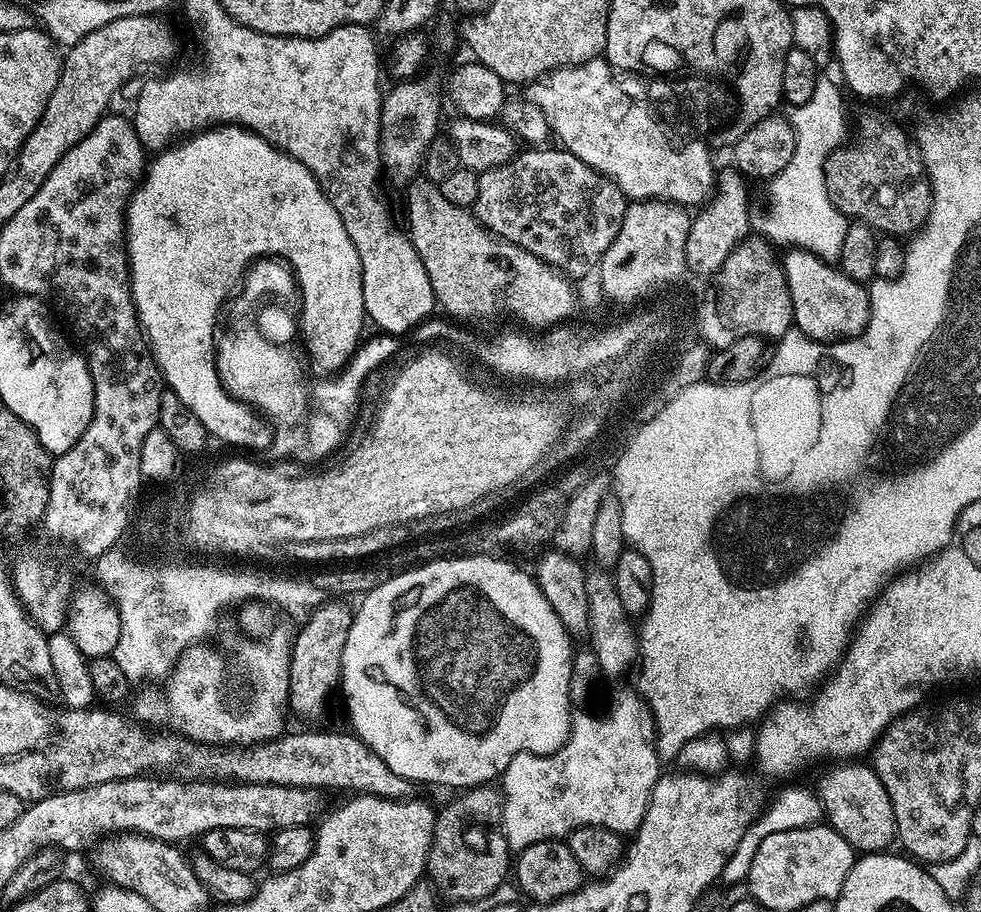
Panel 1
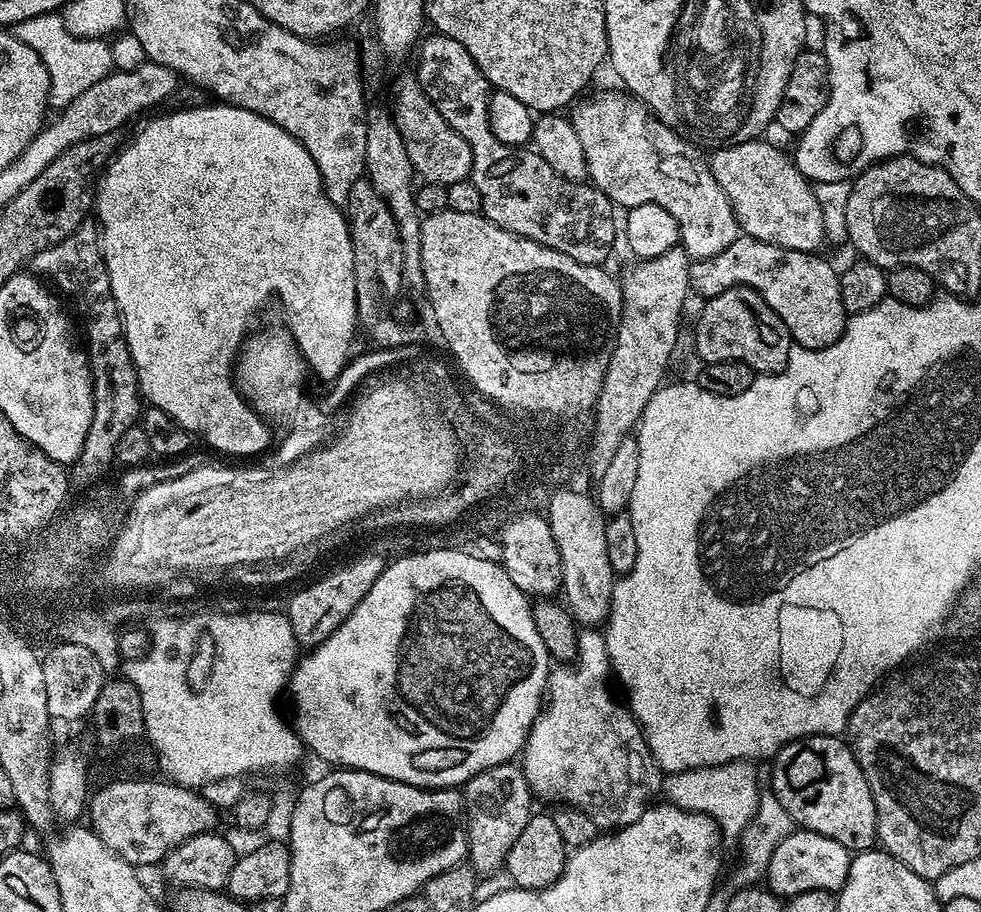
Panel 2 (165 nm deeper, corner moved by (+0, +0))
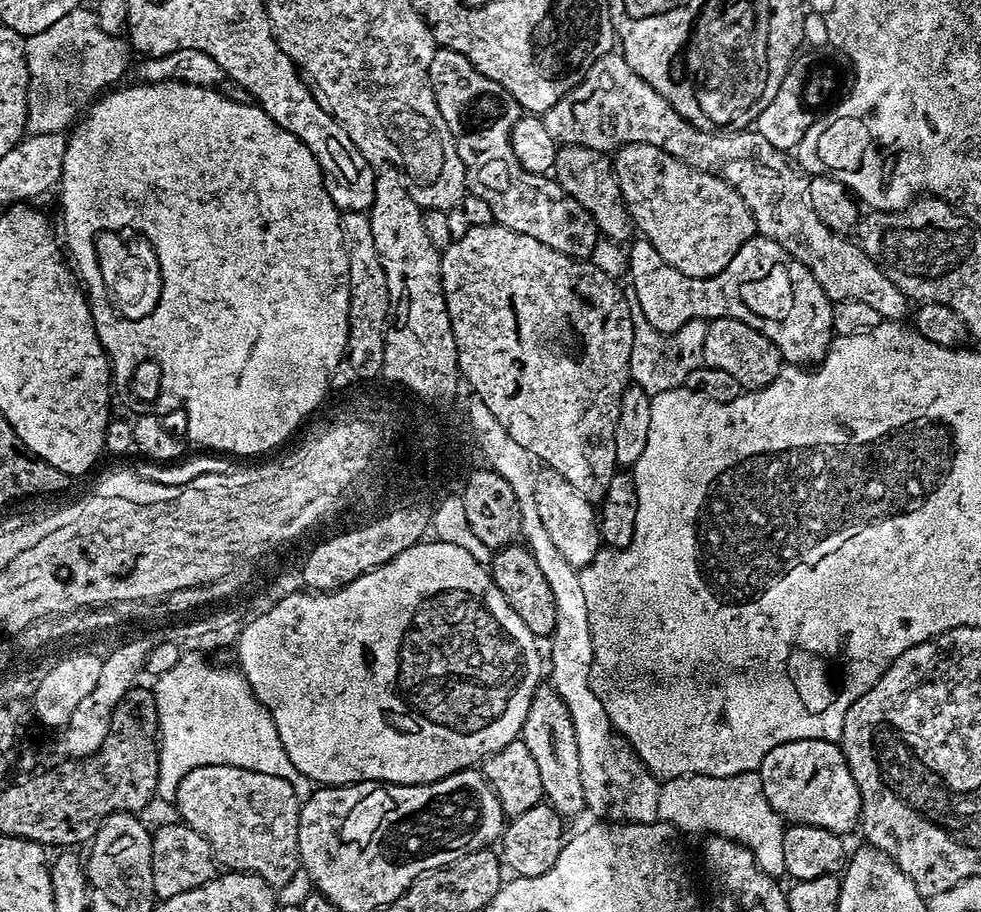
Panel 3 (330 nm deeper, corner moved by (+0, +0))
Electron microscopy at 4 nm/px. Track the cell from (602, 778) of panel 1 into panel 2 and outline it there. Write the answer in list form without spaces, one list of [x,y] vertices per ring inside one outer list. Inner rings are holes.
[[[592,626],[585,627],[578,638],[575,661],[567,666],[553,667],[547,675],[546,699],[532,729],[528,731],[528,739],[522,745],[526,782],[539,799],[541,796],[544,800],[564,800],[560,802],[579,808],[594,821],[597,829],[615,830],[636,824],[653,803],[652,795],[661,791],[662,773],[654,753],[648,748],[648,737],[633,718],[631,708],[624,702],[616,704],[608,689],[608,679],[611,681],[614,673],[603,631]]]

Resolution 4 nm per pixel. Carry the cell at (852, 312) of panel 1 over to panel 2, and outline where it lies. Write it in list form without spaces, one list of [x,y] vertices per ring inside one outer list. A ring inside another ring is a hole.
[[[741,234],[736,237],[733,244],[726,246],[726,250],[722,250],[722,254],[705,260],[692,260],[689,263],[691,291],[695,295],[697,292],[700,298],[707,298],[722,294],[731,288],[752,288],[766,301],[770,310],[774,310],[774,314],[778,314],[778,318],[786,322],[793,341],[799,347],[823,350],[832,344],[839,344],[840,337],[845,335],[846,313],[842,306],[842,290],[837,269],[832,269],[822,257],[823,255],[820,254],[799,252],[777,244],[767,244],[761,240],[755,240],[752,236]]]

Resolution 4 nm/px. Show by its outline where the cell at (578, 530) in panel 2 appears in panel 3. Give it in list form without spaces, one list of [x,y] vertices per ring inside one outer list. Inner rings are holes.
[[[544,466],[536,473],[534,482],[534,503],[538,505],[538,518],[542,518],[542,526],[550,533],[550,539],[558,551],[578,570],[582,570],[601,551],[600,526],[598,512],[593,501],[587,500],[582,490],[574,490],[558,470]]]

